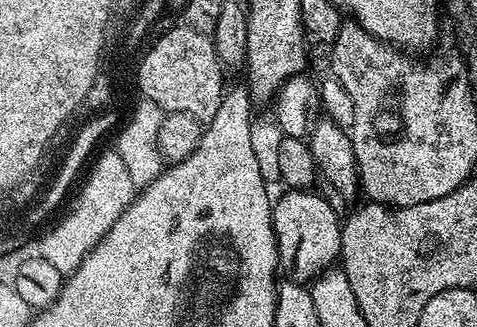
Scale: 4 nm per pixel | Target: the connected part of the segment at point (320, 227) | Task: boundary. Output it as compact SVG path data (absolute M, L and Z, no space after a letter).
M314 190L283 191L283 196L273 201L274 237L278 247L278 263L281 271L295 282L313 282L342 255L342 220L338 212Z

